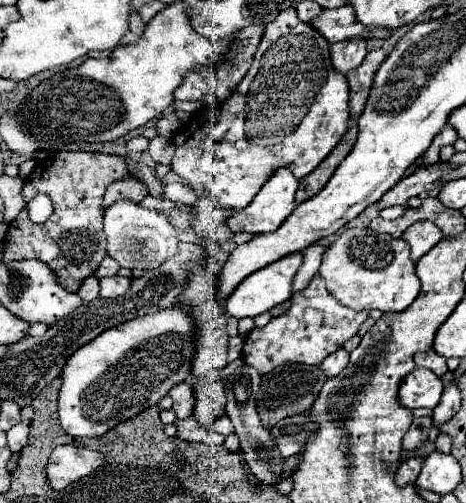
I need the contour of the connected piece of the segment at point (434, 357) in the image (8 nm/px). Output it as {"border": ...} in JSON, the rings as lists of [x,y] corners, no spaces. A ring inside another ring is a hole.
{"border":[[[427,350],[427,352],[417,352],[417,354],[413,356],[413,360],[415,360],[415,364],[417,364],[417,366],[429,368],[429,370],[433,370],[437,376],[443,376],[443,374],[447,372],[445,358],[443,358],[443,356],[439,356],[439,354],[435,354],[433,350]]]}

